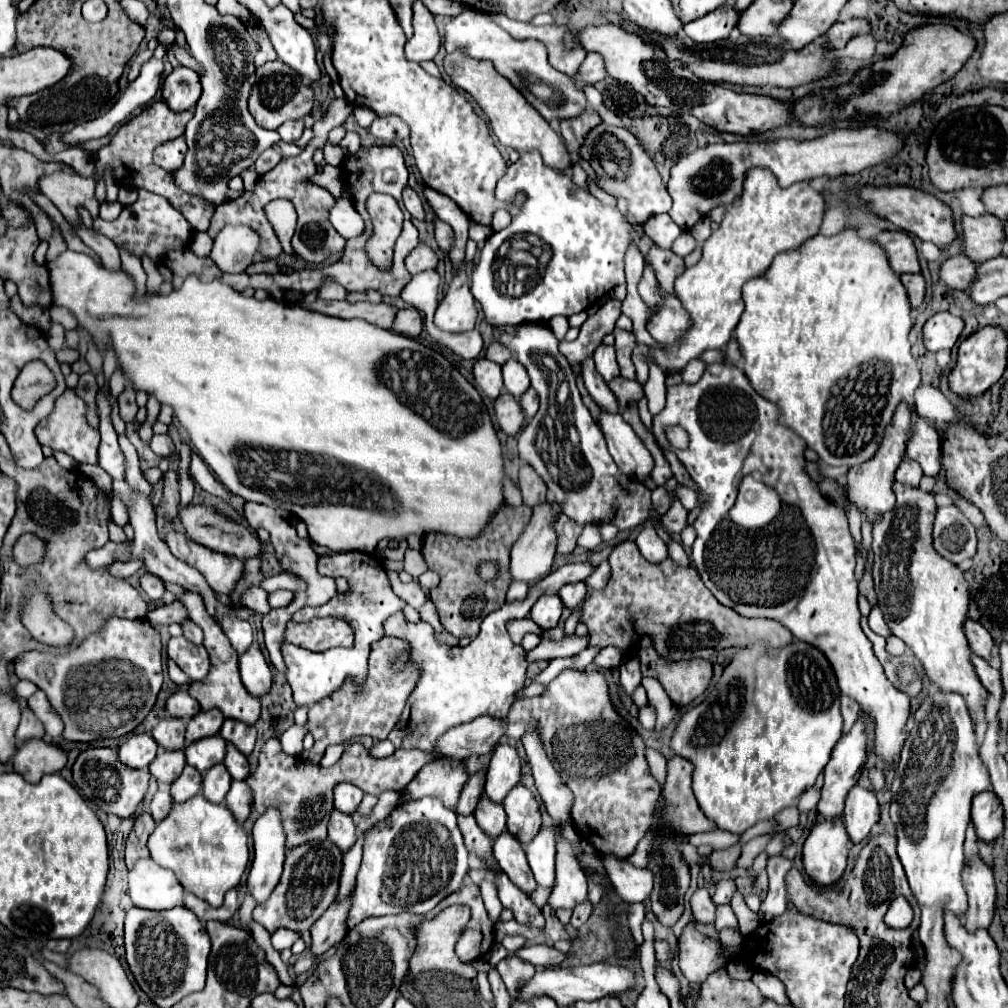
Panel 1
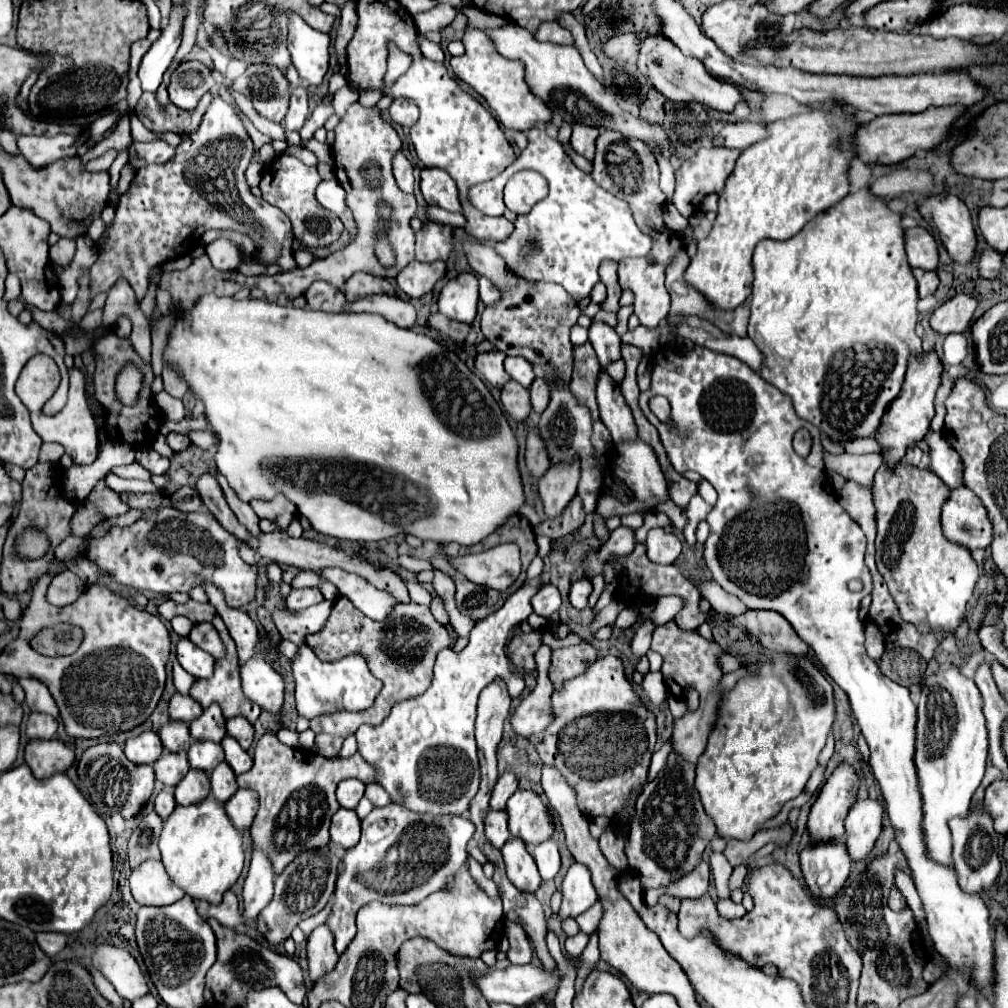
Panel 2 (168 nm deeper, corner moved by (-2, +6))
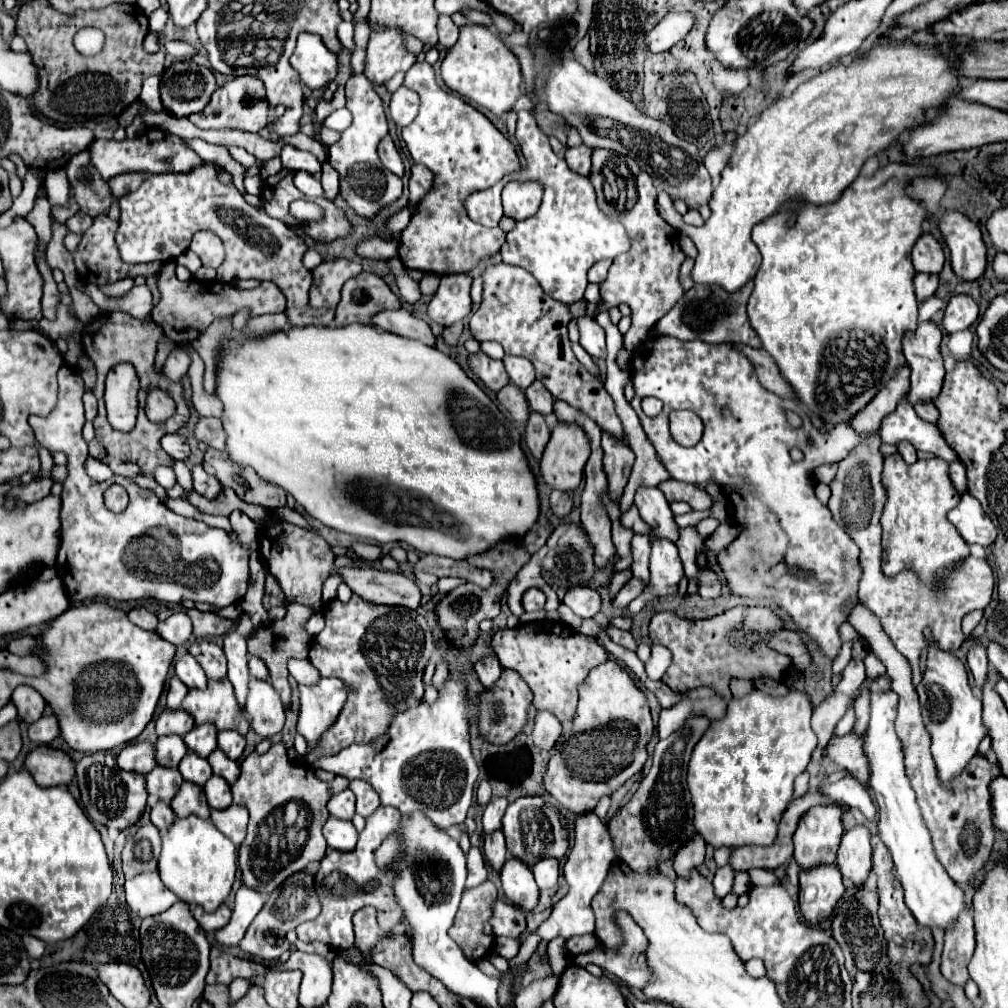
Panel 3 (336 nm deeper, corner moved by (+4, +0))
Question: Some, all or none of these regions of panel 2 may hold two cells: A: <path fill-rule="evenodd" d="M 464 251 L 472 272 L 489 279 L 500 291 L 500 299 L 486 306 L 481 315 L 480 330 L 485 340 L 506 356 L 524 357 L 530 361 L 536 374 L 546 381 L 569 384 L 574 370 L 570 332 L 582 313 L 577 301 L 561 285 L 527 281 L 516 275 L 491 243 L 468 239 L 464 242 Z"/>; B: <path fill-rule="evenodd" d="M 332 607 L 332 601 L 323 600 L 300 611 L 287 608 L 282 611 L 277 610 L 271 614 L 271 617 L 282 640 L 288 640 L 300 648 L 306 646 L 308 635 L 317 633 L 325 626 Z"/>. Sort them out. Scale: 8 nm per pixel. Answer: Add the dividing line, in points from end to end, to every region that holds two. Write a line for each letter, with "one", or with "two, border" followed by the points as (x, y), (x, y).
A: one
B: one

